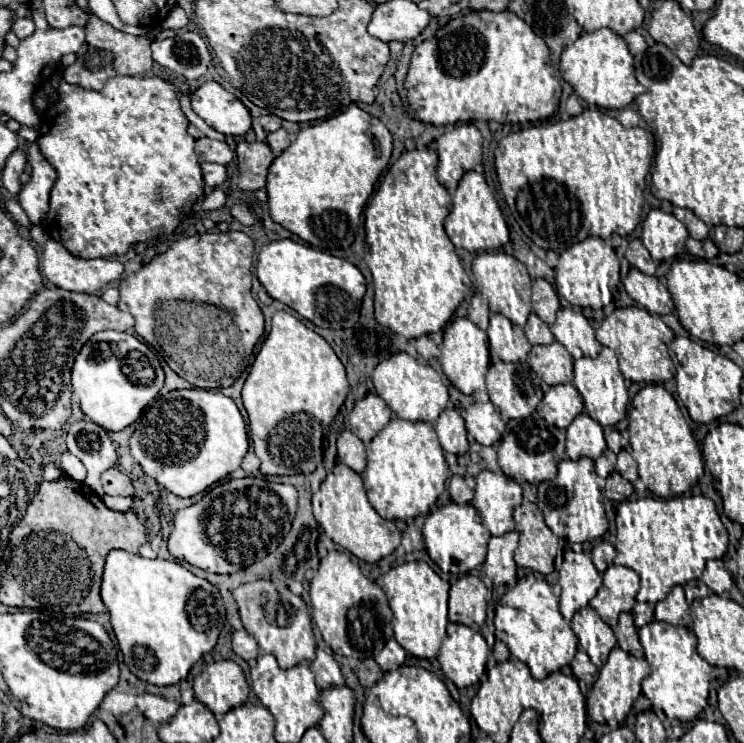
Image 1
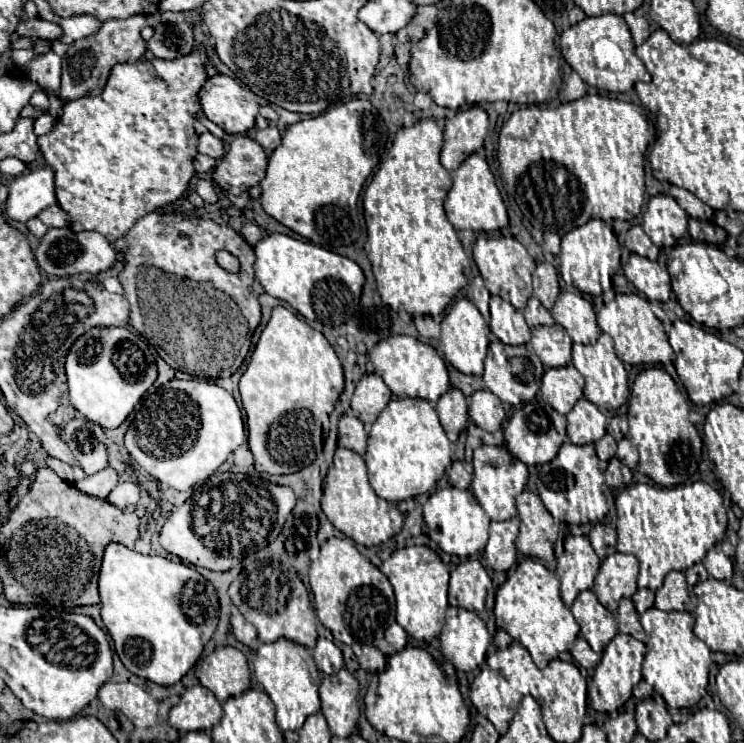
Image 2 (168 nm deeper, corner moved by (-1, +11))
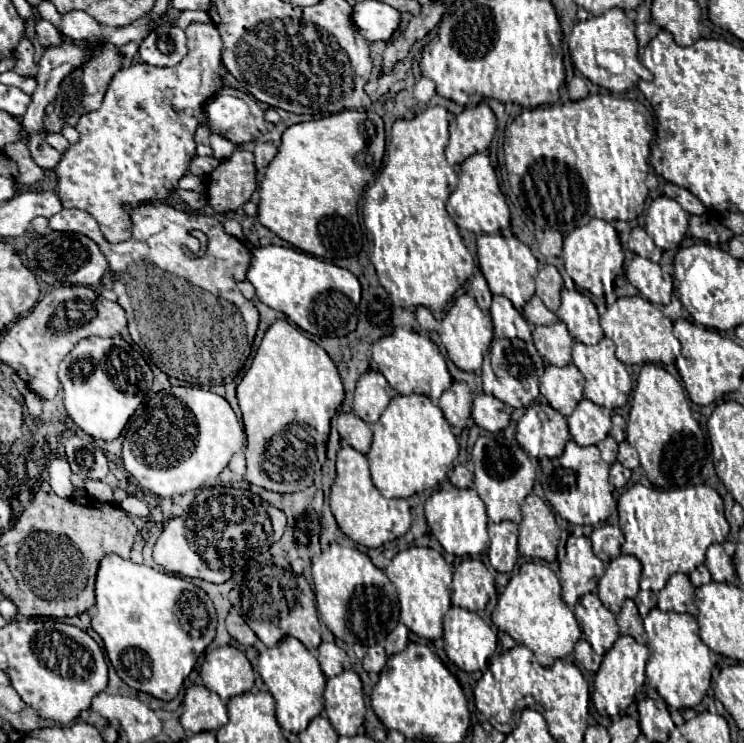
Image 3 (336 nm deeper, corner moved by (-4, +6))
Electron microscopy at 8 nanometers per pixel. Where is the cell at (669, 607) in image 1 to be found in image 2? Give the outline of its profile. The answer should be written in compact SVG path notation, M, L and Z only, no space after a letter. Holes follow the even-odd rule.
M671 571L665 583L655 592L655 607L661 611L687 611L693 613L695 605L689 599L689 589L685 575L681 571Z

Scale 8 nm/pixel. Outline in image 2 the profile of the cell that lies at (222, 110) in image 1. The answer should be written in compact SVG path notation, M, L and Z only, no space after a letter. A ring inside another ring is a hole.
M213 75L199 89L197 97L207 119L227 133L239 135L255 127L259 103L257 95L247 85L239 85L227 75Z

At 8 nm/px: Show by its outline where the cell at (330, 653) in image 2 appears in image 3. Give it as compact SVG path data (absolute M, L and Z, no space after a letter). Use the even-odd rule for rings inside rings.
M322 642L322 646L316 650L316 656L326 676L336 676L348 668L346 652L342 652L342 648L332 642Z

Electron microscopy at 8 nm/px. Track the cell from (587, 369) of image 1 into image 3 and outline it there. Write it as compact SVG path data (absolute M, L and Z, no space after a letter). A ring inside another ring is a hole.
M602 338L594 346L576 342L572 346L572 362L578 366L578 370L586 378L584 396L588 400L592 400L594 404L598 404L598 406L602 406L606 410L620 408L620 406L624 406L628 402L630 392L632 392L632 378L630 378L626 366L614 356L614 342L610 338Z

